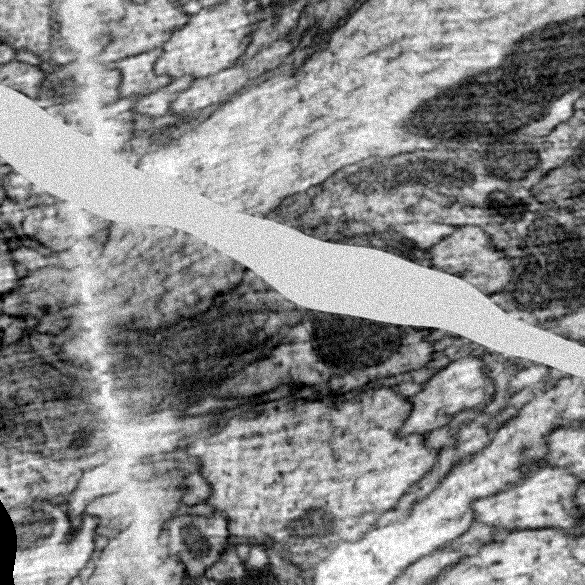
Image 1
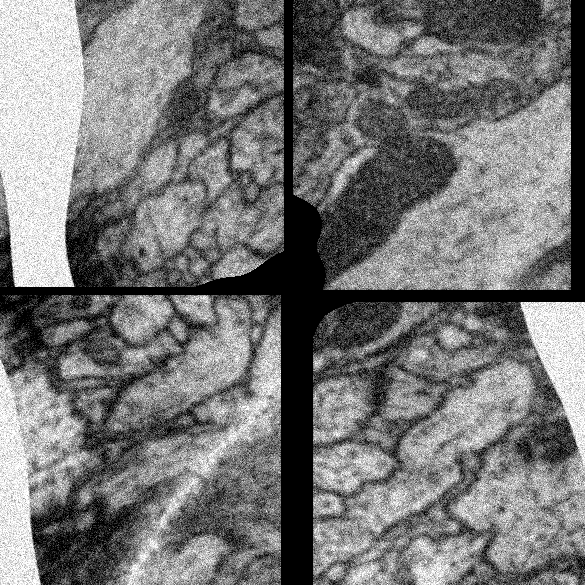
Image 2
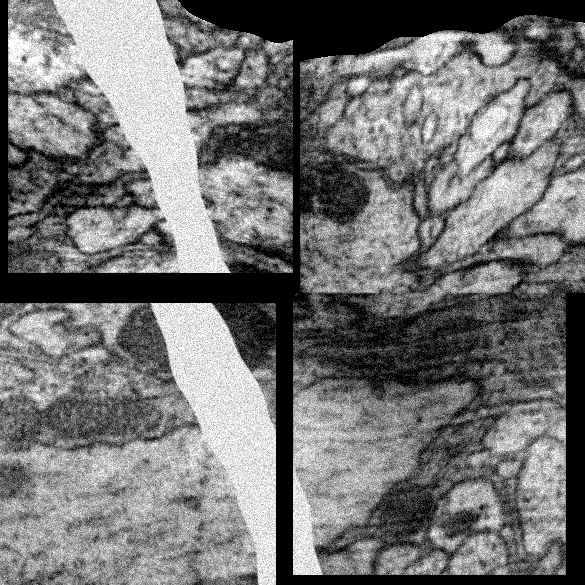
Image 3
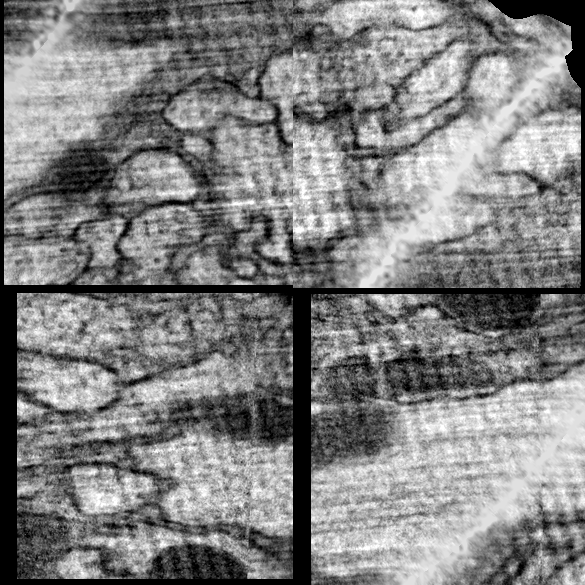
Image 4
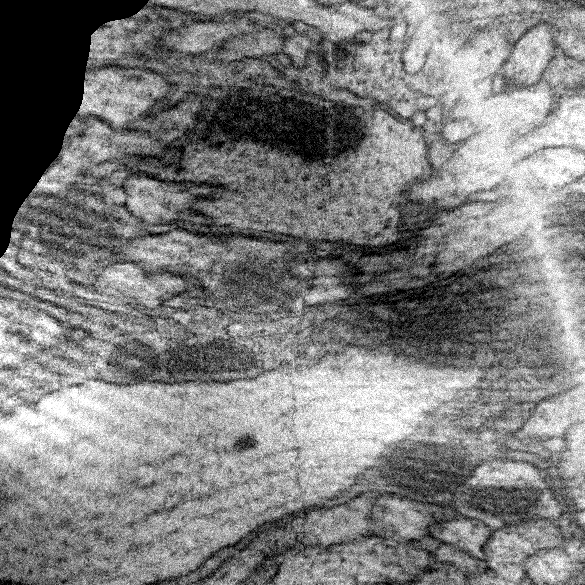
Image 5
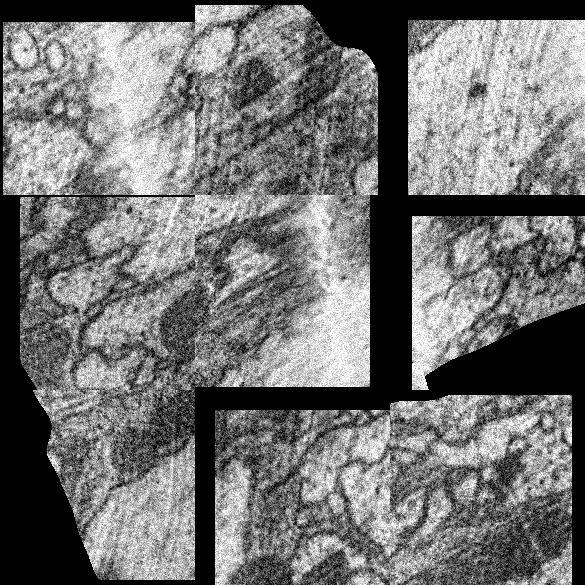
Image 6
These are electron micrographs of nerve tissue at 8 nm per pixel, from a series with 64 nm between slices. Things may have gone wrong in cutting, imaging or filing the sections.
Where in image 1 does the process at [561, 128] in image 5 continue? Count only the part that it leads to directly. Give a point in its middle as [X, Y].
[30, 549]

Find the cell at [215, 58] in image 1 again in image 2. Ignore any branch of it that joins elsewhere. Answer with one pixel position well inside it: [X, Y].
[157, 228]

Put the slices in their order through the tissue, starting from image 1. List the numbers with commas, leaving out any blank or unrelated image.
1, 2, 4, 3, 6, 5

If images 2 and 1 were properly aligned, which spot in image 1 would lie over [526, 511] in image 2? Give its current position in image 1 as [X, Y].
[364, 458]

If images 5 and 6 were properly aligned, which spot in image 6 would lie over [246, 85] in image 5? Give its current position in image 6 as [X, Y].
[440, 559]

